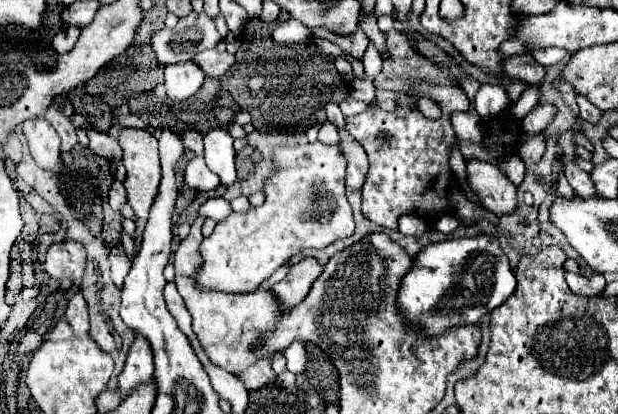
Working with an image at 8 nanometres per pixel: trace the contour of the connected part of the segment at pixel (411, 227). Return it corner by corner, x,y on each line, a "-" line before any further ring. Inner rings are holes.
404,215
404,217
400,217
400,227
398,227
398,231
400,231
402,235
420,235
420,233
424,233
426,229
428,229
426,221
424,221
422,217
418,217
418,215

